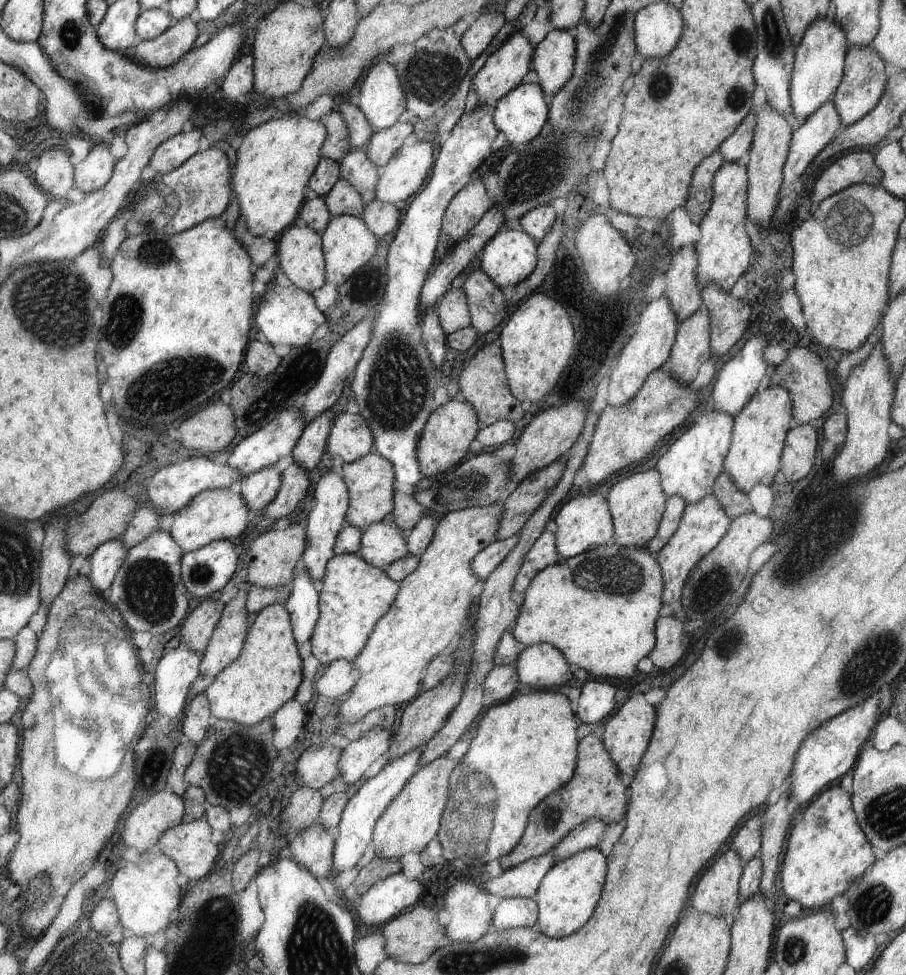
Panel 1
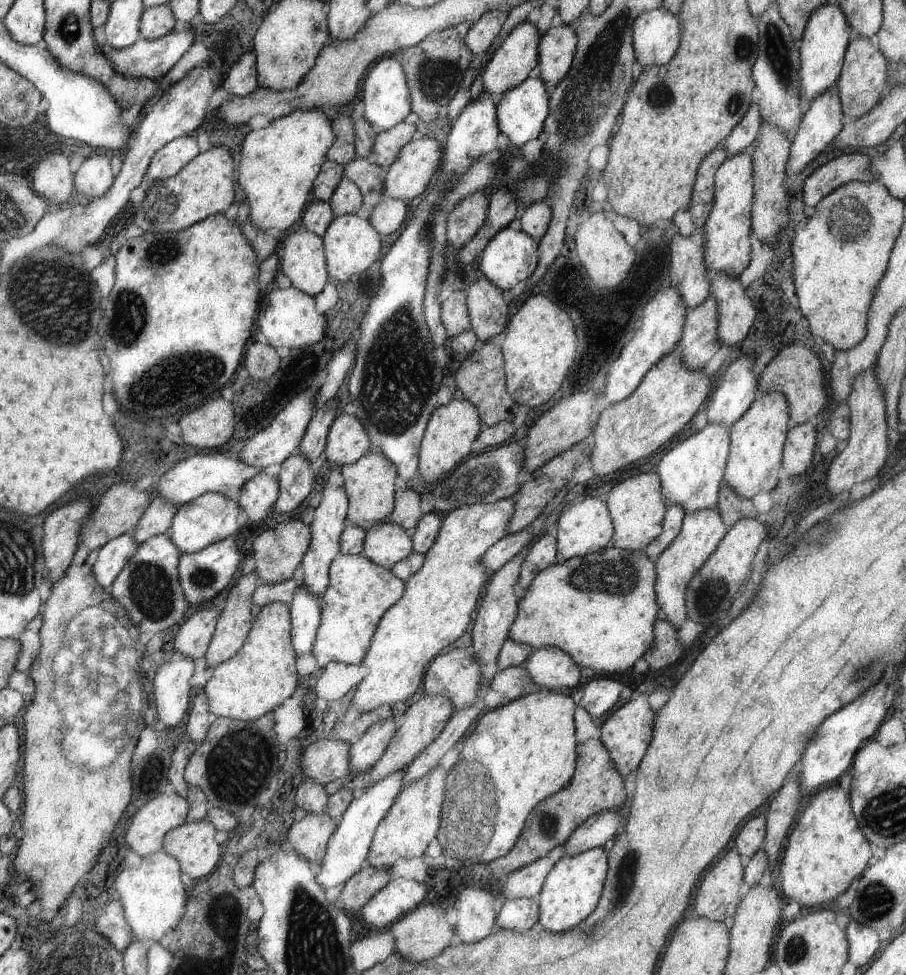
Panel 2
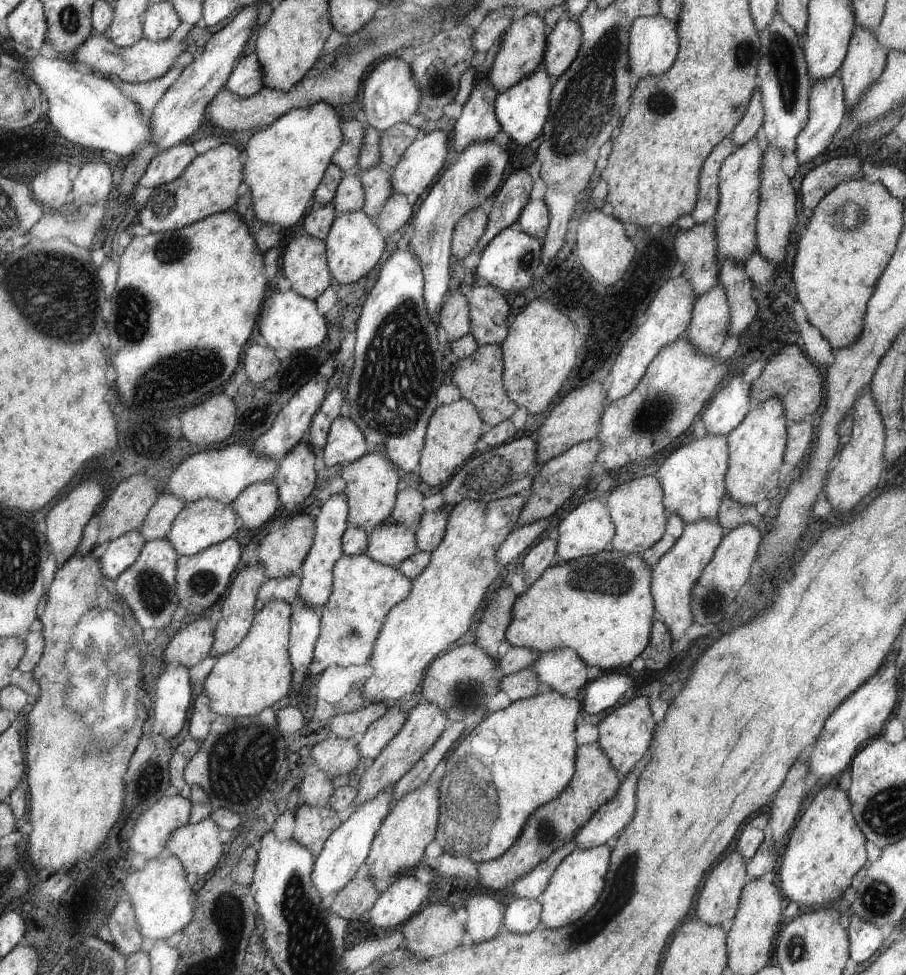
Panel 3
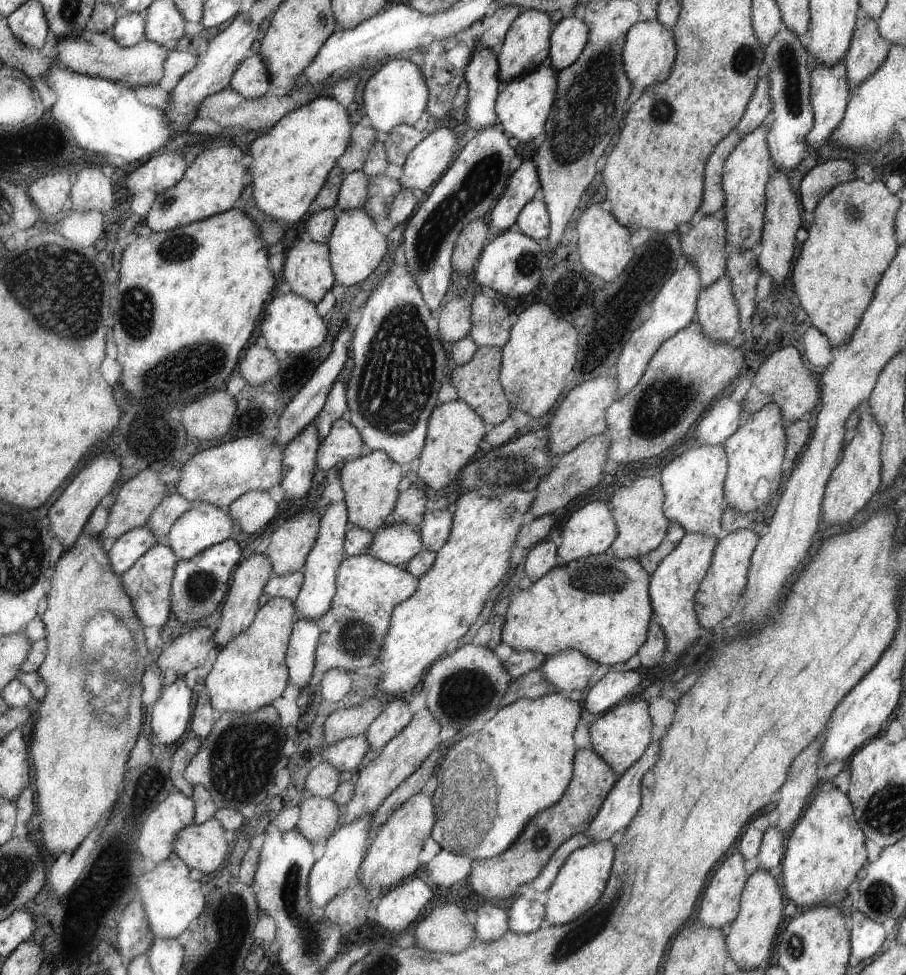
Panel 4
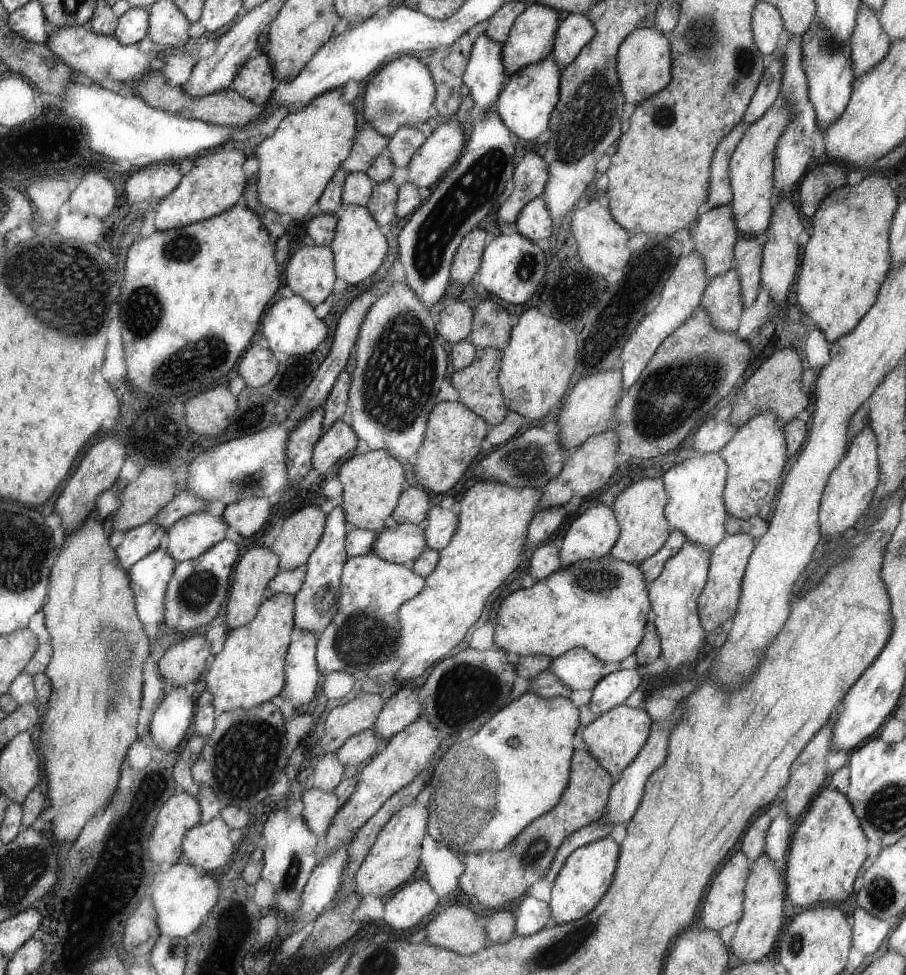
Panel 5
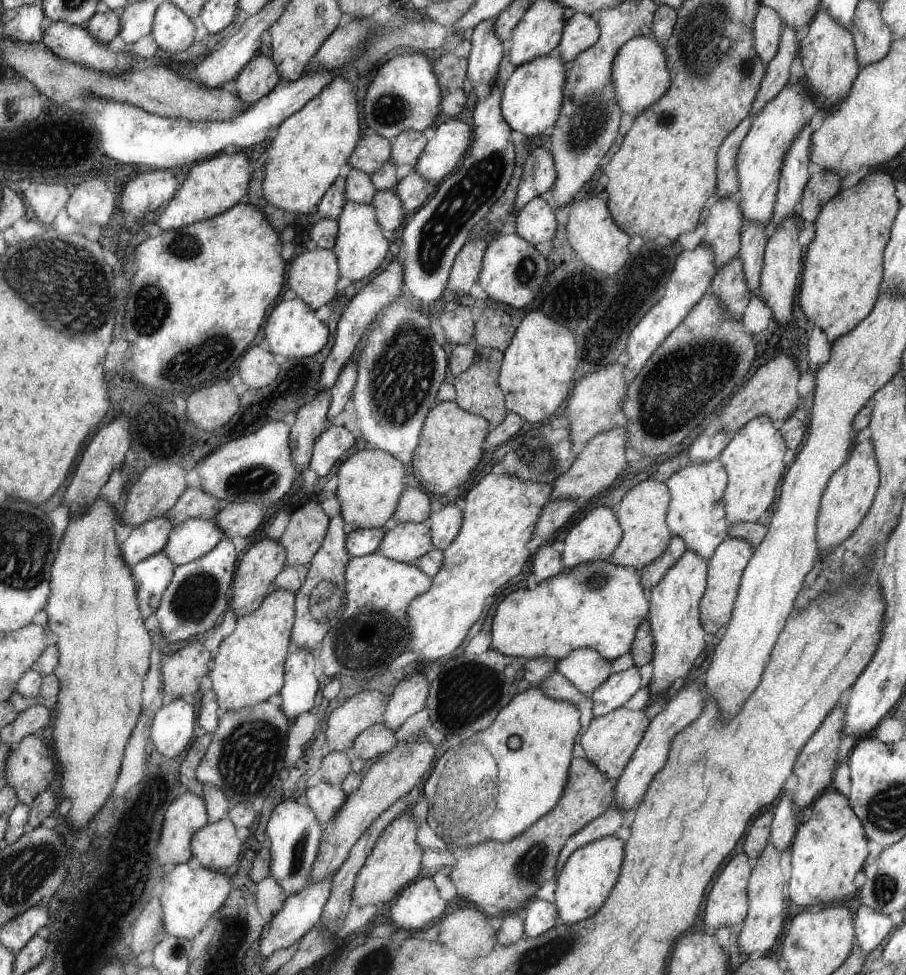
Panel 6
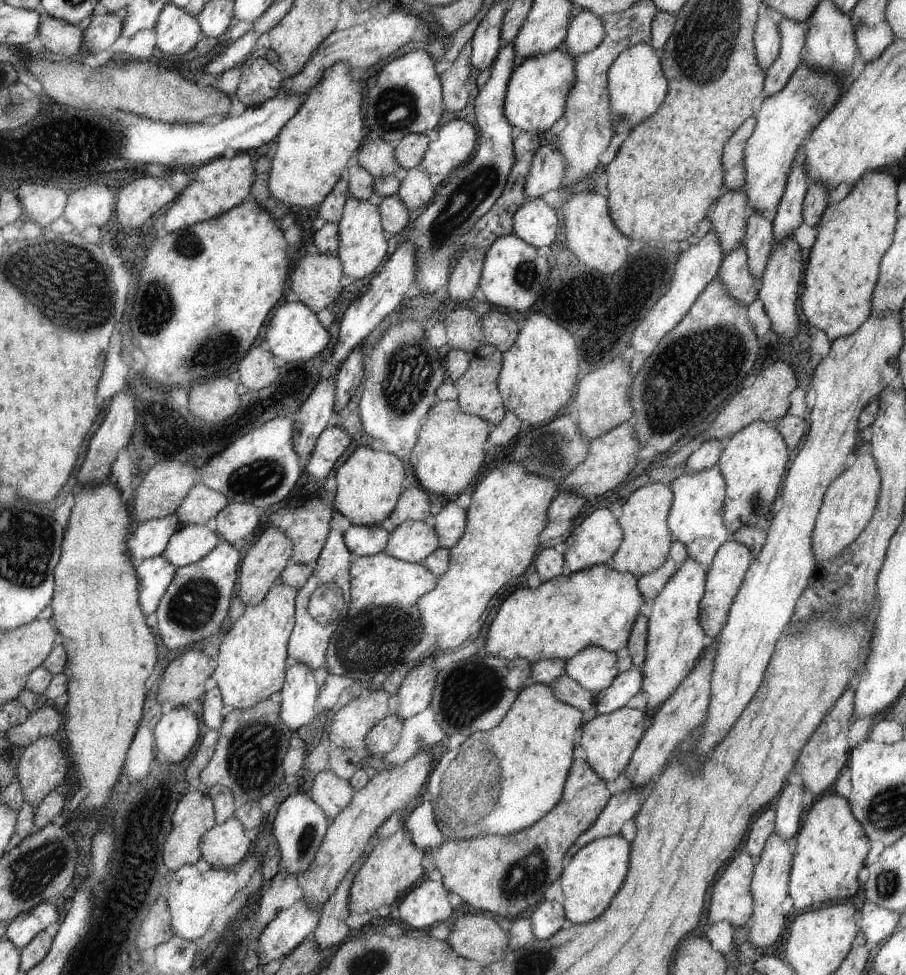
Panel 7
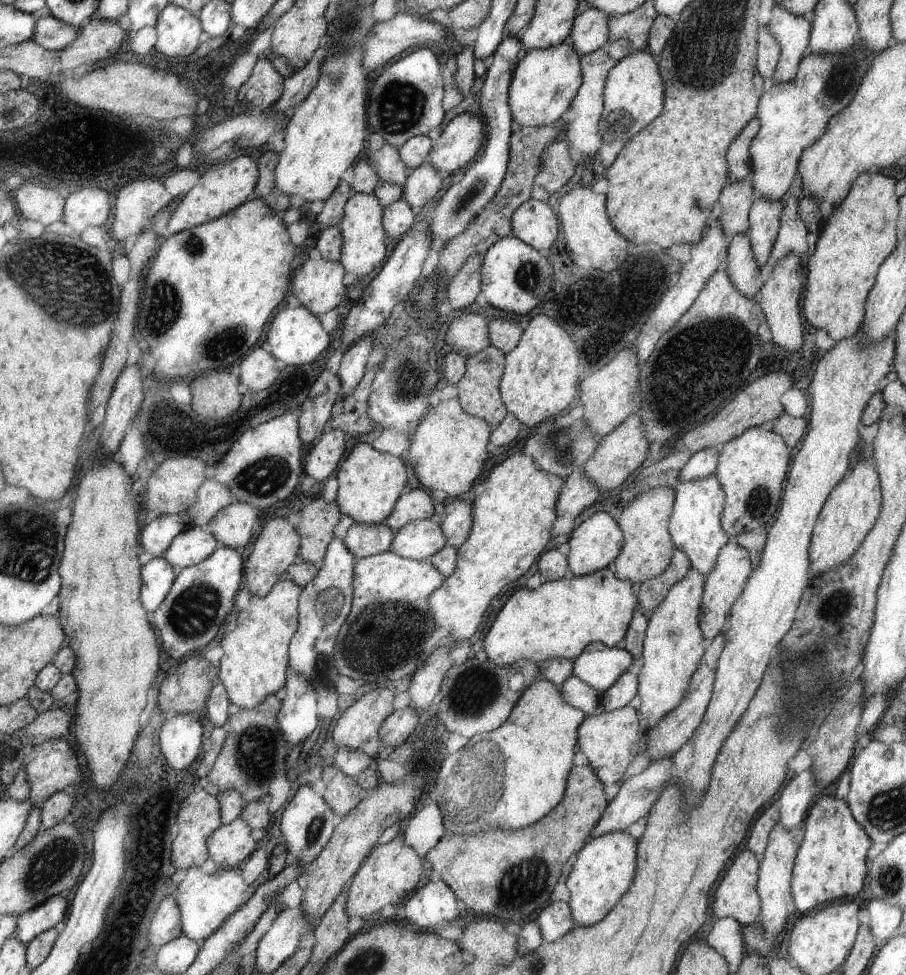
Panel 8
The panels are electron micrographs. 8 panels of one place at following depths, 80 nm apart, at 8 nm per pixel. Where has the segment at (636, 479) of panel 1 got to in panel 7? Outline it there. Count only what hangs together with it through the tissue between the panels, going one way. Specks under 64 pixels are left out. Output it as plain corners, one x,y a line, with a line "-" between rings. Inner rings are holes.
650,483
632,492
622,506
622,516
618,520
623,529
623,542
615,556
606,564
621,573
636,574
637,577
643,577
664,565
674,544
667,522
672,504
674,491
663,483

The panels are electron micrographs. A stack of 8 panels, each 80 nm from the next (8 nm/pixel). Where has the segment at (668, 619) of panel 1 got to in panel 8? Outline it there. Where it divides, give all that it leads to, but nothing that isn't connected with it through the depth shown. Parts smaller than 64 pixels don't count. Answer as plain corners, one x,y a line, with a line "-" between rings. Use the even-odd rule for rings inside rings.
611,567
581,576
542,582
537,589
519,589
498,612
483,640
482,657
505,667
526,659
539,664
555,659
578,658
593,642
613,647
624,638
624,648
640,658
647,629
646,616
636,612
636,594
630,581
624,581

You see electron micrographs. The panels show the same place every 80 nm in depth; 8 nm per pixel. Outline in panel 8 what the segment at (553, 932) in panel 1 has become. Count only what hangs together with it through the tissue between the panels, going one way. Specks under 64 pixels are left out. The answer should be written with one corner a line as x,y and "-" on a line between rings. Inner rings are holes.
618,831
592,837
576,855
566,886
570,890
569,905
578,924
596,924
600,922
630,890
636,876
636,846
639,841
626,831

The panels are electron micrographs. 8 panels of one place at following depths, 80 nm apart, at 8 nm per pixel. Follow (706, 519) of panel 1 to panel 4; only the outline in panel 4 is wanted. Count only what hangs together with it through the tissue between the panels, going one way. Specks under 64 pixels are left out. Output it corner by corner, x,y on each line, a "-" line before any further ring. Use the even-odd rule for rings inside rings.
686,533
678,546
668,553
651,578
651,599
655,610
652,620
660,626
668,652
681,656
698,640
699,618
696,618
695,596
711,566
718,539
704,533

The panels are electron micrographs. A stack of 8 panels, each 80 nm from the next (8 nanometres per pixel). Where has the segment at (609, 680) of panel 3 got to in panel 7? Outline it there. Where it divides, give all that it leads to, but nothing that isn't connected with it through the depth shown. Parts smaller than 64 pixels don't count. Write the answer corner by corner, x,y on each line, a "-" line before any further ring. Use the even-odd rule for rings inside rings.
631,667
628,671
619,674
607,689
597,693
596,712
603,715
626,707
628,701
641,692
642,679
643,674
639,668

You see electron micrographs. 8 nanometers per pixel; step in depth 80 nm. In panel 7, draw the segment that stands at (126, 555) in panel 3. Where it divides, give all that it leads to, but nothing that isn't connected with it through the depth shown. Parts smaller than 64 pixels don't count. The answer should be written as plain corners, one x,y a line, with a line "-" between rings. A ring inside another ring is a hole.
176,513
144,521
128,540
132,558
144,560
162,555
167,548
168,541
175,536
182,525

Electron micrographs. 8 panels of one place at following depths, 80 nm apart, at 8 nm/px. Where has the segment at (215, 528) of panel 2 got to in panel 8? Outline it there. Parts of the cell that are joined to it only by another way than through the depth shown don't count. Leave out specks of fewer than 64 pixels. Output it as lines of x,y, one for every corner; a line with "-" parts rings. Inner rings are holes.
192,525
181,532
162,556
178,570
206,561
218,548
216,537
208,529

